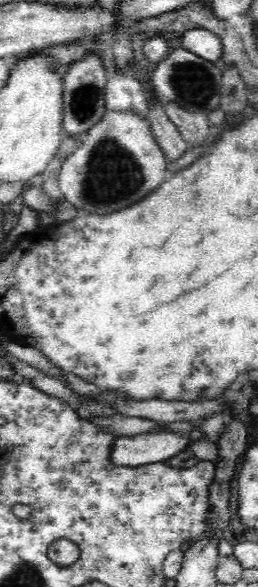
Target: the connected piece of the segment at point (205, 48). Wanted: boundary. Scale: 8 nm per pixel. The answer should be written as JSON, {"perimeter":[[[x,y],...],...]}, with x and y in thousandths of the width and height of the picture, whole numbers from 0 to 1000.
{"perimeter":[[[791,49],[713,53],[698,61],[698,78],[779,95],[814,106],[853,107],[860,95],[857,68],[826,56]]]}

